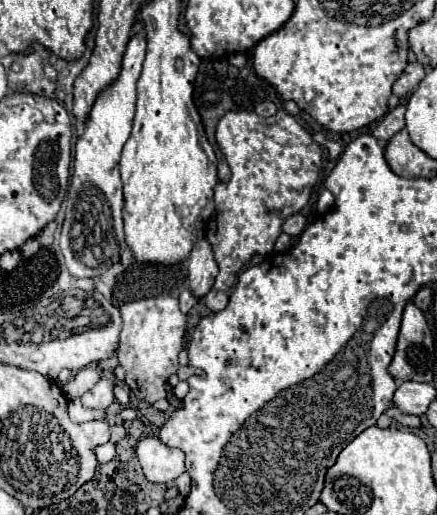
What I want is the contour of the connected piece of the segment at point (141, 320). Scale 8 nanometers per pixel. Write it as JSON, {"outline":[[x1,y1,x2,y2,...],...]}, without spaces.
{"outline":[[164,295,164,297,152,297,152,299,140,299,126,303,124,307,120,307,122,313,122,331,120,331,120,343,118,343,118,361,120,365,126,369,126,383,130,385,130,389,134,389,136,397,146,401,146,403,154,403,158,399,166,397,166,381,172,373,178,371,178,353,182,351,184,345,184,335,188,329,188,315,180,311,178,299,172,295]]}

